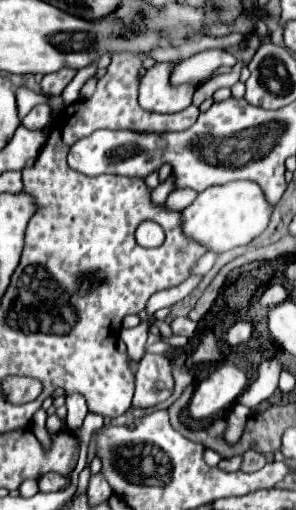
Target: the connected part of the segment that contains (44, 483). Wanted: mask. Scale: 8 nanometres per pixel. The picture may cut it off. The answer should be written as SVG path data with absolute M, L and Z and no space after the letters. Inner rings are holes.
M47 472L39 478L39 490L41 492L53 492L53 490L61 490L65 486L65 478L61 474L55 472Z

